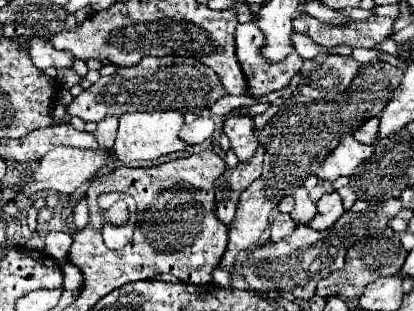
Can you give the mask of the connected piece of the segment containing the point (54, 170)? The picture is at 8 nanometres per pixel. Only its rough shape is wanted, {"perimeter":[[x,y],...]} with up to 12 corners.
{"perimeter":[[52,148],[20,194],[74,194],[106,164],[106,150]]}

